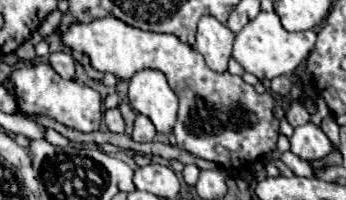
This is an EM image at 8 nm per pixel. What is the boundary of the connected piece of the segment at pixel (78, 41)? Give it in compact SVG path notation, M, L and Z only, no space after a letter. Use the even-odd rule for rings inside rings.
M105 16L89 24L73 22L61 34L61 42L73 52L87 54L95 70L111 72L117 80L127 82L133 74L147 68L163 72L179 98L179 120L173 128L177 146L197 158L211 160L223 170L239 174L277 148L279 120L273 116L273 96L269 92L257 94L241 76L213 72L203 56L177 36L143 32L115 16Z

